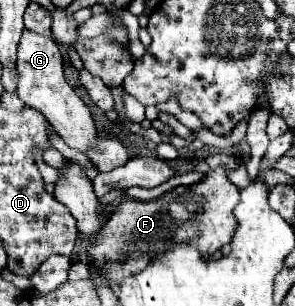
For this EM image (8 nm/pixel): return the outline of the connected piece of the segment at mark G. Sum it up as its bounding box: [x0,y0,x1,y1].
[18,30,96,152]

